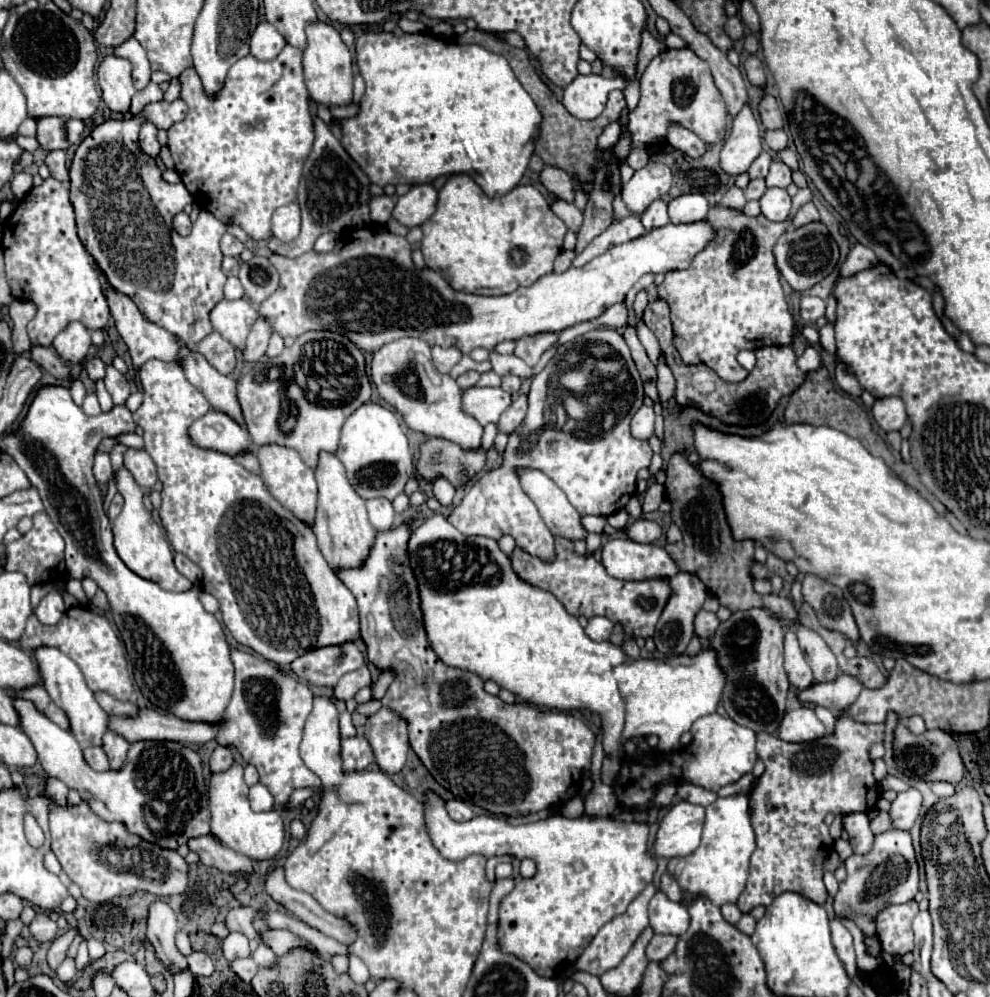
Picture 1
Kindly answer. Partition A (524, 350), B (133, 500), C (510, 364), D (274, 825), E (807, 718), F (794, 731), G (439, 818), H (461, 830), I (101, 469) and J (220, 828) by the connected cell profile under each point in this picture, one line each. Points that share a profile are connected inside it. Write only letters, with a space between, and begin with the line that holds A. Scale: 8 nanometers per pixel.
A
B
C
D J
E F
G H
I

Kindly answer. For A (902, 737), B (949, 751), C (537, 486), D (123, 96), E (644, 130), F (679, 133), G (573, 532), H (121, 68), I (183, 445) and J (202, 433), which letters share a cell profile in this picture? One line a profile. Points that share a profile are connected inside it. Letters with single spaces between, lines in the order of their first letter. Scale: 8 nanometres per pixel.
A B
C G
D H
E
F
I
J

